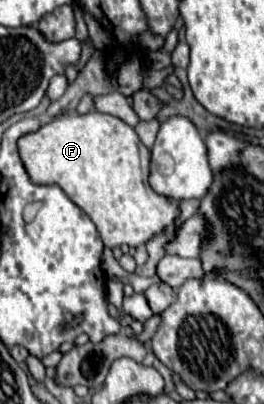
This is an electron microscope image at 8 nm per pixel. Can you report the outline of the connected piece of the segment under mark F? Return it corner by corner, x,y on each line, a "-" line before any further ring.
87,113
87,115
59,115
51,119
47,125
43,125
37,133
25,135
19,141
19,153
25,163
25,169
33,183
37,185
59,185
65,195
83,209
89,219
97,225
97,231
101,235
101,241
105,247
115,249
121,245
139,247
151,241
157,233
163,231
163,227
171,225
179,217
179,203
159,195
149,185
149,163
151,163
151,151
141,143
139,135
133,127
123,123
121,119
107,115
107,113

